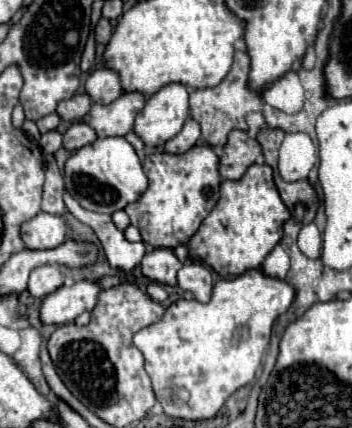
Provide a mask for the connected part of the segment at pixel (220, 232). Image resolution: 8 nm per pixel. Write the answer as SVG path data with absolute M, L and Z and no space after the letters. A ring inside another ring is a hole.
M253 164L241 180L223 180L217 208L203 220L201 228L189 240L189 256L201 258L223 278L235 278L249 268L259 268L265 256L279 244L281 226L291 214L283 204L273 182L271 166Z

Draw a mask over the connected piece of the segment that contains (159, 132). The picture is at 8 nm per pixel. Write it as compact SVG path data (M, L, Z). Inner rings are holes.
M167 84L149 96L141 116L135 120L135 134L145 146L161 146L173 138L189 118L189 90L183 84Z

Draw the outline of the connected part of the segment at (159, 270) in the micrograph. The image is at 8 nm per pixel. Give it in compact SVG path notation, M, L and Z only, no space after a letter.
M155 248L151 252L147 252L141 260L141 272L143 276L147 276L153 282L159 284L169 284L175 286L175 274L183 264L177 260L177 256L173 254L173 250L169 248Z

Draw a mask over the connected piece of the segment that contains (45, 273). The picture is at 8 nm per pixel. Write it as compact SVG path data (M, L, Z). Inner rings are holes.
M53 264L37 266L31 270L31 276L29 276L29 294L35 298L45 298L51 292L55 292L63 282L65 282L65 276L59 270L59 266L53 266Z

